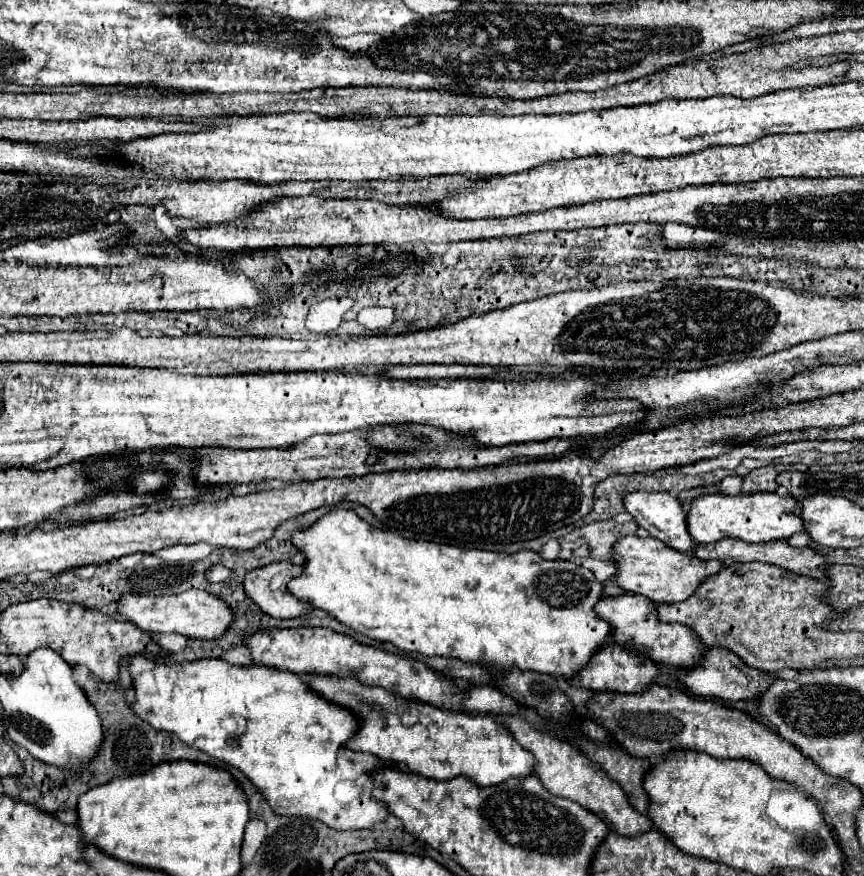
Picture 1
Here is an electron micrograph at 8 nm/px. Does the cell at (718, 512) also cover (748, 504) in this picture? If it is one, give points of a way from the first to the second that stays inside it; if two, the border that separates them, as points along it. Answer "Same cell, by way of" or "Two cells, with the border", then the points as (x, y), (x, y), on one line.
Same cell, by way of (734, 512)

